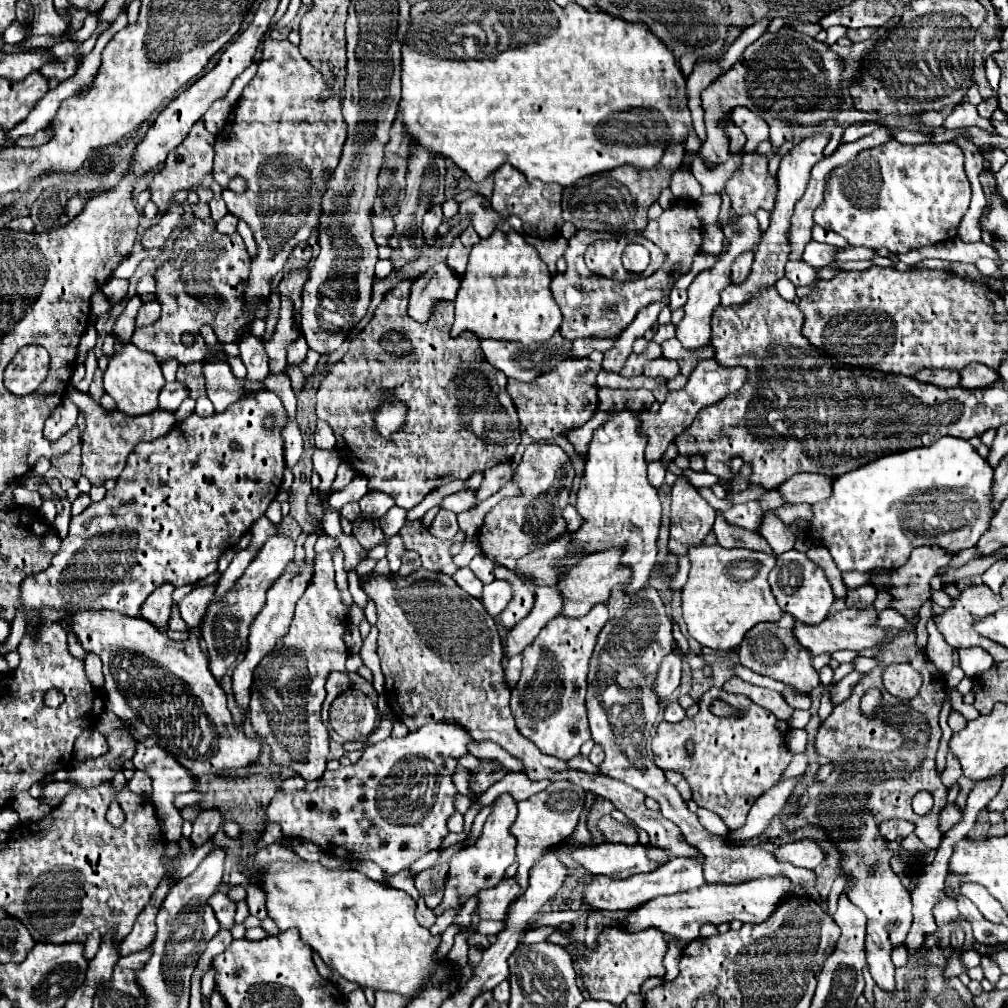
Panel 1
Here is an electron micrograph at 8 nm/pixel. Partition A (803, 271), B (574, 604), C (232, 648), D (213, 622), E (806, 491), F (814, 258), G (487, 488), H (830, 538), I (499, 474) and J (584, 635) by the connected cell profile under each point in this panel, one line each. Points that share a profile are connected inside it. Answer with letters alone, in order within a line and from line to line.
A
B
C D
E
F
G I
H
J

